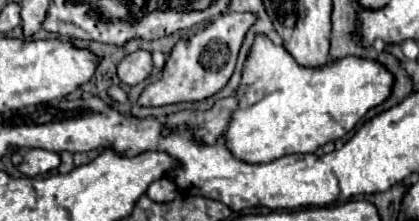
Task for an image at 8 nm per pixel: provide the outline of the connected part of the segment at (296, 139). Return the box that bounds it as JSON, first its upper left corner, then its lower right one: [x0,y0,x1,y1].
[226,36,392,164]

